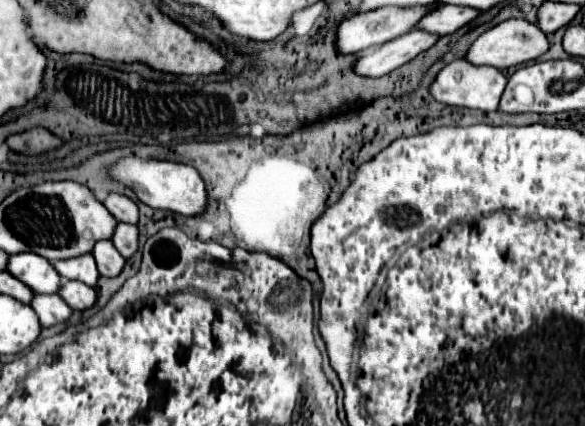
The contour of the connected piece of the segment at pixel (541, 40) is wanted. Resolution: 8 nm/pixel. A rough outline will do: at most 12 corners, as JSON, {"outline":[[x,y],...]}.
{"outline":[[525,19],[485,31],[467,61],[509,69],[549,51]]}

